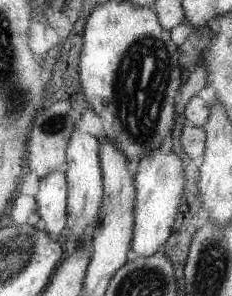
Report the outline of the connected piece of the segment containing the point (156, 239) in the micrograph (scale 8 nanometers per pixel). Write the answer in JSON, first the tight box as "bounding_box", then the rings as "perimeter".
{"bounding_box":[131,149,186,257],"perimeter":[[[159,149],[155,154],[137,163],[135,229],[131,257],[153,256],[167,241],[167,237],[173,231],[173,223],[181,203],[183,183],[186,182],[183,179],[181,157],[172,150],[171,153],[165,154]]]}

